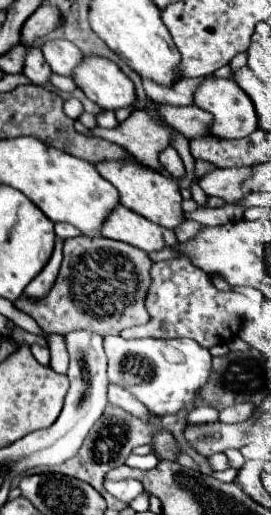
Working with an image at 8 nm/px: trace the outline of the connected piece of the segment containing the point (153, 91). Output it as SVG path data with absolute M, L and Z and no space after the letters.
M183 78L179 80L175 86L169 86L169 88L163 88L151 80L143 80L143 86L145 86L145 92L151 100L159 102L159 104L167 104L167 106L189 106L193 104L193 94L195 90L199 88L199 84L203 82L205 78Z

